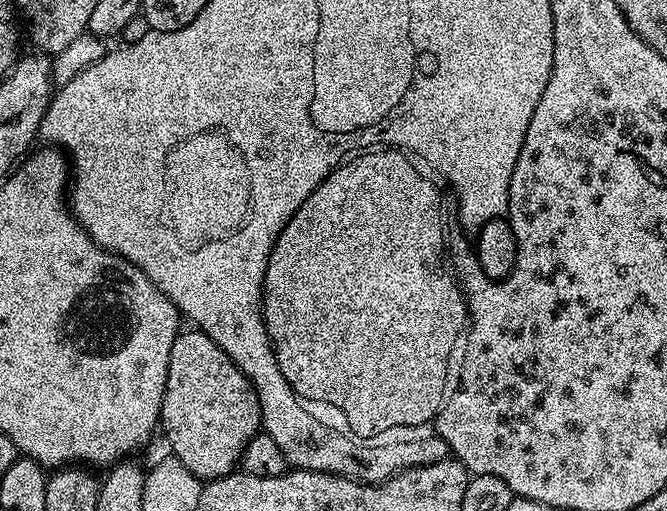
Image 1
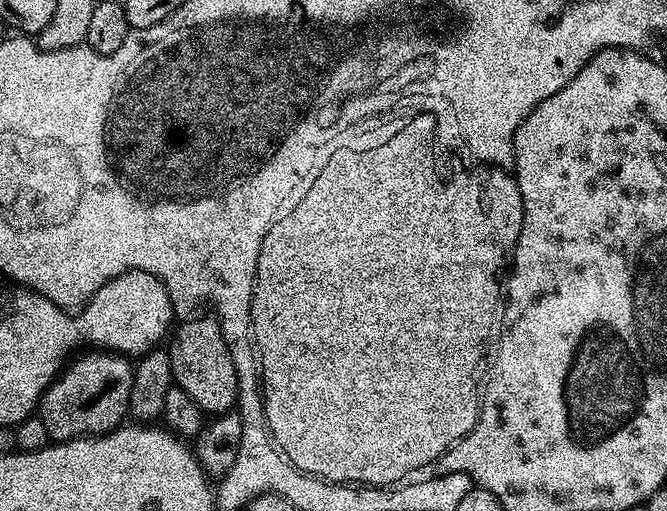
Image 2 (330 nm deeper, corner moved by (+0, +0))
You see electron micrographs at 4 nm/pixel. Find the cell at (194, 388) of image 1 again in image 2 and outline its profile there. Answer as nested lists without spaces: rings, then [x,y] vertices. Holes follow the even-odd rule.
[[[207,315],[200,316],[197,320],[185,319],[181,323],[185,324],[171,333],[172,345],[167,345],[166,351],[175,387],[186,390],[186,394],[190,394],[190,398],[200,407],[201,412],[223,414],[236,408],[238,378],[220,329],[220,321],[215,315]]]

